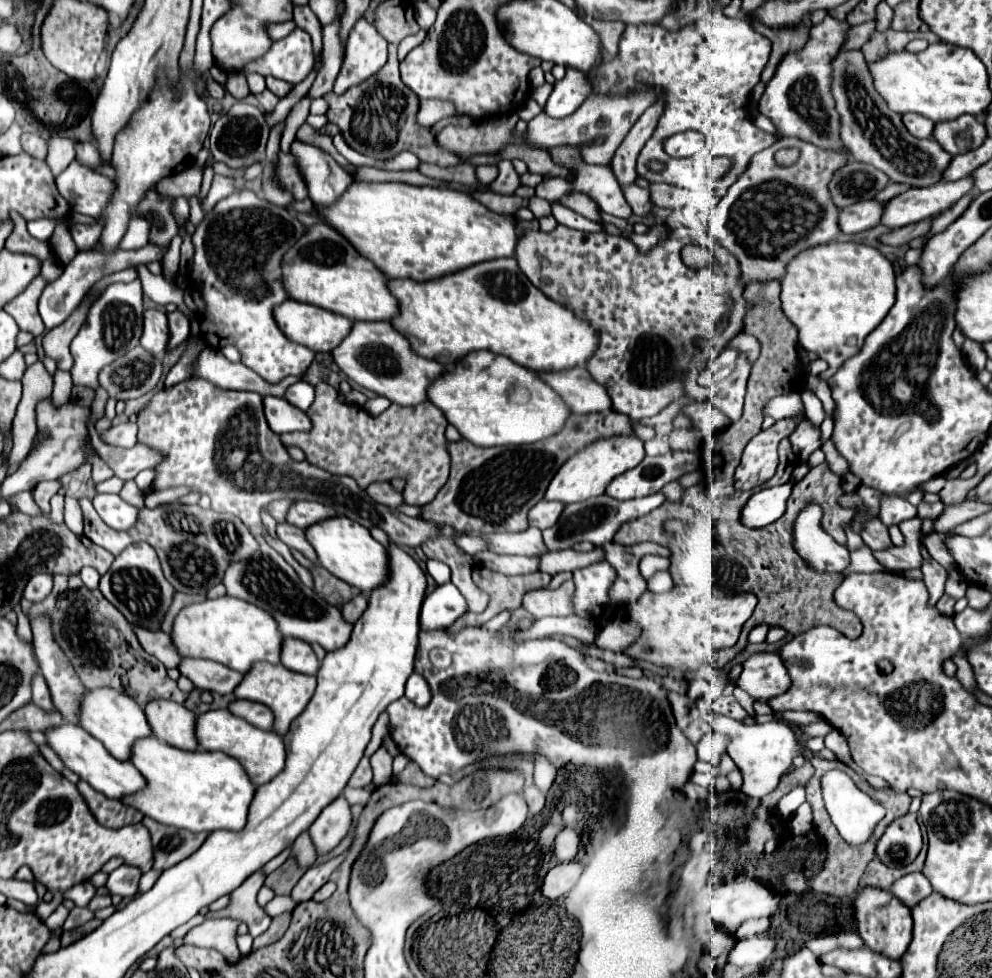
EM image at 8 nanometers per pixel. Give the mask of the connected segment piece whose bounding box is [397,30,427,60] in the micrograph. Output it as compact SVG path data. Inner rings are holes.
M419 30L415 36L407 36L407 38L399 44L399 54L397 54L399 60L403 60L403 58L405 58L405 56L415 48L415 46L419 46L419 44L425 40L425 34L427 34L427 32Z

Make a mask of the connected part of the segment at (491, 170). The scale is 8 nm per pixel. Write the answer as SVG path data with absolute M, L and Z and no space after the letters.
M477 166L477 178L479 178L483 184L491 184L497 174L499 174L497 166Z

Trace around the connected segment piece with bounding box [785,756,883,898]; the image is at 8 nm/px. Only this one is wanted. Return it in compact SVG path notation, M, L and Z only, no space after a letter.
M815 756L815 758L811 760L811 764L813 764L815 772L813 772L813 776L809 778L809 782L805 784L805 792L807 792L807 802L809 802L809 806L811 806L811 810L813 810L813 826L815 826L815 832L819 834L819 838L823 840L827 858L825 858L823 870L821 870L819 874L815 874L815 876L809 876L809 878L807 878L805 874L789 872L789 874L785 876L785 888L787 888L787 892L801 892L801 894L807 892L807 890L813 890L813 892L823 892L823 894L837 896L837 898L841 898L841 896L851 896L853 890L859 888L859 878L861 878L861 874L865 872L869 860L875 858L875 844L877 844L877 840L879 840L881 834L883 834L883 832L881 832L881 822L879 822L879 826L873 830L871 838L869 838L863 846L851 846L851 844L843 842L843 838L839 836L839 832L835 830L835 826L831 824L831 820L829 820L829 816L827 816L827 810L825 810L825 804L823 804L823 798L821 798L819 778L821 778L823 772L833 770L833 768L839 768L839 770L847 772L849 776L853 776L855 782L863 782L863 776L859 776L855 770L851 770L849 766L845 766L845 764L837 762L837 760L823 760L823 758L817 758L817 756Z

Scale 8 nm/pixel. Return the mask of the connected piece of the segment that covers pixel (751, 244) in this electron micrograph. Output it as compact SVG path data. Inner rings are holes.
M779 138L771 148L755 154L749 168L729 188L727 196L721 198L707 222L711 240L737 258L743 288L747 282L779 280L785 274L787 262L799 252L837 238L839 208L831 202L827 182L849 158L849 150L843 154L825 152L795 138ZM781 148L797 148L801 152L799 160L791 166L779 166L775 152Z

